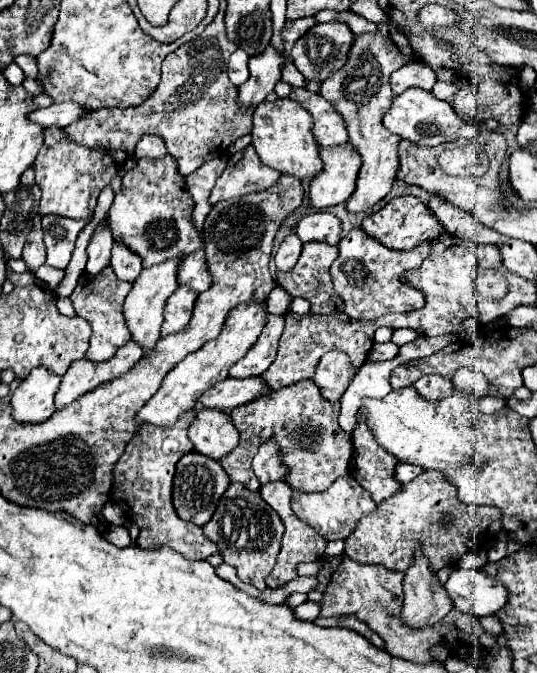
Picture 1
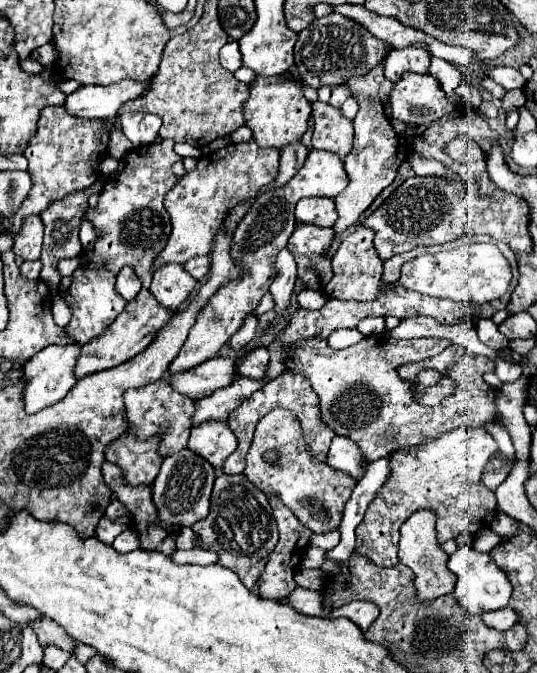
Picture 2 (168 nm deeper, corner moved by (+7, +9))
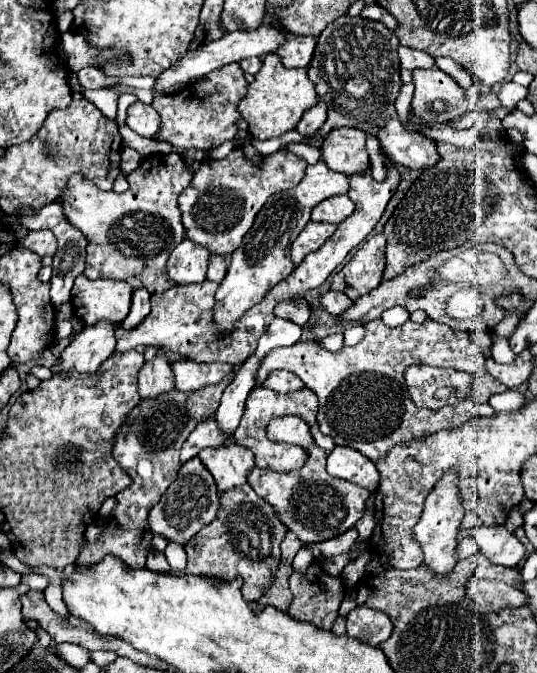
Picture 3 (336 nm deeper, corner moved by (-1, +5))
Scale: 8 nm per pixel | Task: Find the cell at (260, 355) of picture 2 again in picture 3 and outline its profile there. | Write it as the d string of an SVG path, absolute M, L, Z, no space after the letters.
M272 371L266 381L262 383L262 387L268 387L276 393L290 393L290 391L296 391L296 389L302 389L302 381L290 373L290 371Z

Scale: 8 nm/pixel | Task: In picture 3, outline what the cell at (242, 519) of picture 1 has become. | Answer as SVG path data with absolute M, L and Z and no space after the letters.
M248 485L234 487L220 495L218 517L202 527L190 543L186 543L188 553L188 575L210 575L218 579L232 579L236 575L244 581L244 595L256 601L266 587L270 587L276 567L280 561L280 543L286 535L286 527L278 519L274 507L258 497L258 493Z

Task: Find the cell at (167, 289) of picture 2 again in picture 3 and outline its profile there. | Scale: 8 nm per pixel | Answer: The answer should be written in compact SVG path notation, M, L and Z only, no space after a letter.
M184 239L172 253L166 265L166 273L170 281L176 285L190 285L190 283L202 283L206 279L206 267L208 267L210 253L204 247L198 247Z

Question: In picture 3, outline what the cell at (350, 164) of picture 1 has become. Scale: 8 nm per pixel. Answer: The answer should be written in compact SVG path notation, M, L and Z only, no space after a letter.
M324 161L308 165L302 181L290 191L274 193L260 213L254 219L254 225L246 233L242 245L232 253L232 261L224 281L216 291L214 305L214 327L218 327L220 337L226 337L234 331L240 317L254 305L258 305L270 289L274 289L282 279L286 279L294 265L290 261L290 243L310 221L310 211L314 205L328 197L348 193L348 177L328 169Z

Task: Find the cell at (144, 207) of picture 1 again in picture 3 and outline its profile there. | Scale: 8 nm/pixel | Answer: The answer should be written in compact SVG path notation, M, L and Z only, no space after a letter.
M160 153L144 157L140 167L126 177L130 187L124 193L106 193L92 183L80 185L80 175L72 175L70 189L62 193L60 201L68 221L88 239L84 269L88 279L122 279L134 289L146 287L150 293L162 293L174 285L166 275L166 259L184 239L176 199L190 185L192 173L182 159L172 157Z

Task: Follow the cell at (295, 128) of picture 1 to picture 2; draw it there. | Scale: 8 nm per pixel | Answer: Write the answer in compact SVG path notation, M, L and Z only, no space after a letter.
M256 75L256 79L250 83L250 95L244 103L244 121L254 131L254 141L260 147L282 149L284 145L302 139L302 135L308 129L310 113L312 113L310 101L304 97L296 77Z

